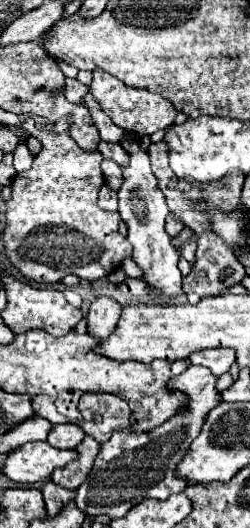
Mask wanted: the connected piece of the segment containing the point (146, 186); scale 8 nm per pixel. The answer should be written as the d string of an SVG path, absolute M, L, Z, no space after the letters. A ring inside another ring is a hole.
M126 131L124 137L120 139L120 145L130 155L130 161L126 167L122 167L124 181L118 191L118 197L120 197L118 213L124 219L124 223L128 225L128 241L134 247L132 259L144 269L144 281L150 283L152 295L174 299L174 297L182 295L182 273L176 267L180 255L172 247L170 237L164 231L164 221L166 221L166 215L170 213L170 209L166 205L166 197L158 189L156 177L150 169L148 153L146 153L146 149L140 147L140 137L134 135L134 131Z

